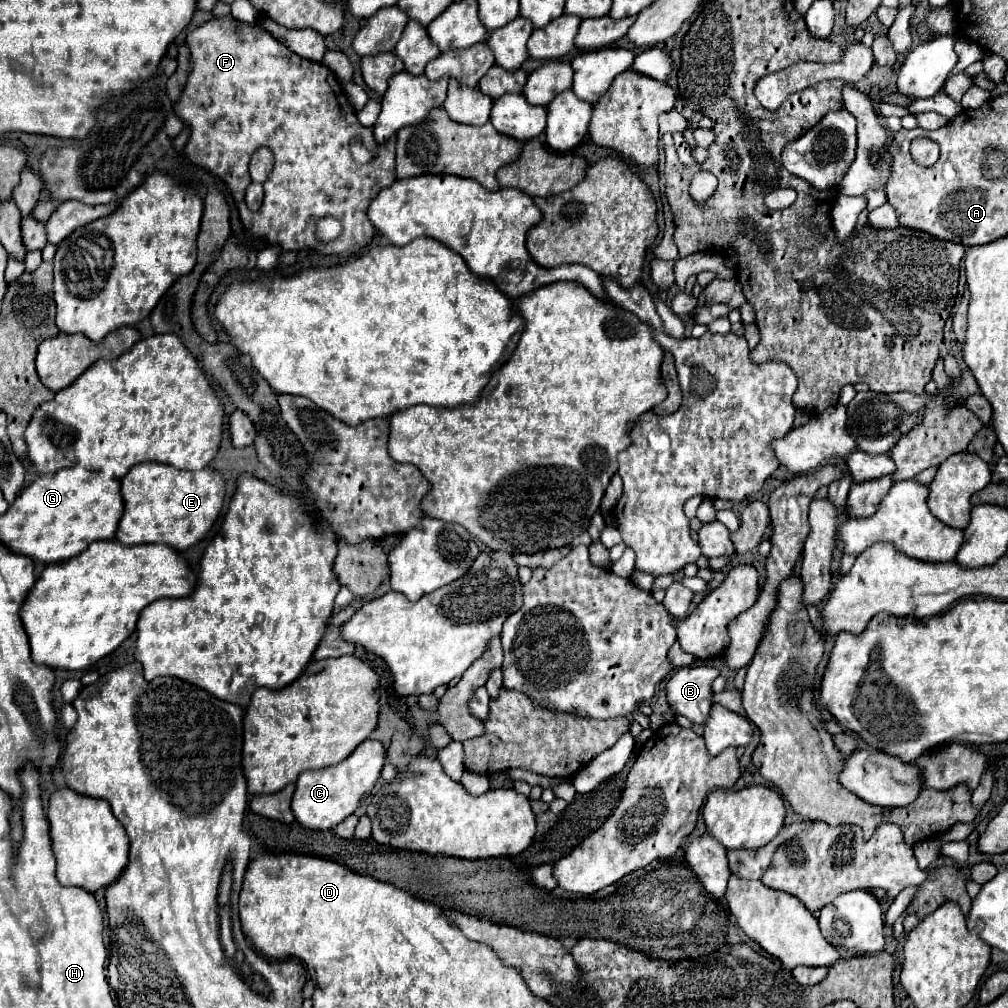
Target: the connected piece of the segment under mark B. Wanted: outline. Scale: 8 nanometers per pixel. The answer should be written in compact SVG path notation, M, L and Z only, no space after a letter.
M692 665L678 669L666 685L670 707L694 723L704 723L714 703L712 683L718 675L720 671L710 665Z

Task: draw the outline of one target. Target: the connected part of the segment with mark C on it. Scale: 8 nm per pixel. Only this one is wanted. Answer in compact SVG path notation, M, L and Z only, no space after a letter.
M368 739L342 763L334 767L304 771L298 777L294 799L292 799L292 811L294 811L296 821L306 829L318 829L318 831L336 827L348 815L352 815L358 809L360 799L372 791L384 763L386 763L384 745L380 741Z

